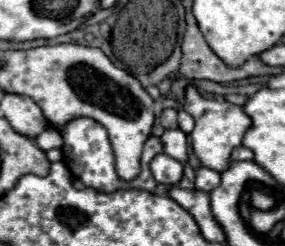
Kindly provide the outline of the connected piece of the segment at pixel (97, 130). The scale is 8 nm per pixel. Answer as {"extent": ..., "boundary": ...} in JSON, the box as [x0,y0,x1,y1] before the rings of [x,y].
{"extent":[62,117,162,193],"boundary":[[[88,117],[72,119],[64,127],[64,131],[62,131],[62,139],[64,139],[62,161],[66,163],[66,167],[70,169],[70,173],[76,179],[80,179],[86,187],[92,187],[92,189],[98,189],[98,191],[104,191],[104,193],[114,193],[118,189],[142,189],[142,191],[148,191],[148,193],[154,193],[156,191],[156,181],[154,181],[152,173],[150,173],[150,161],[158,153],[162,153],[162,141],[160,141],[160,137],[148,137],[146,139],[144,151],[142,151],[142,171],[132,181],[122,181],[118,177],[118,173],[114,169],[114,153],[112,153],[110,141],[108,141],[108,133],[94,119],[88,119]]]}

